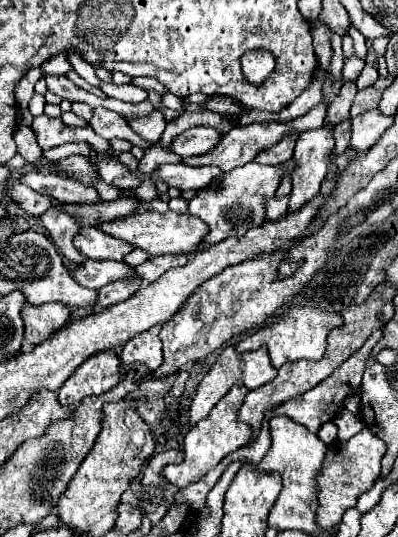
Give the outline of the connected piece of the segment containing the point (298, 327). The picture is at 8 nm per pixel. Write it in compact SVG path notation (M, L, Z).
M295 305L289 307L287 313L279 315L273 319L275 323L265 325L263 329L251 333L249 337L245 337L243 341L239 341L235 345L237 351L255 351L261 345L265 345L269 349L271 361L275 367L281 367L283 363L289 361L299 361L299 359L311 359L311 361L319 361L327 349L327 335L331 329L343 325L343 317L341 313L333 313L315 305Z

